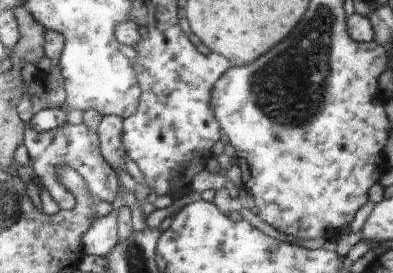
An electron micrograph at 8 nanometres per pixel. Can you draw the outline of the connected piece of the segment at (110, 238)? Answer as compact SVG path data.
M120 187L119 197L111 204L113 211L96 219L90 230L82 237L83 249L90 256L106 256L118 243L120 235L117 231L117 214L123 205L124 193Z

